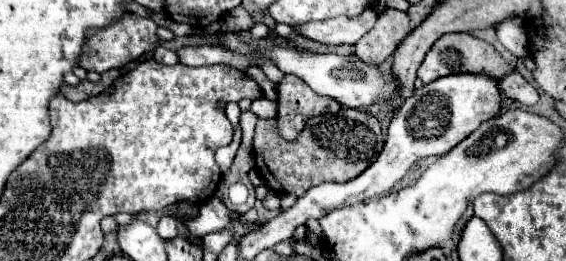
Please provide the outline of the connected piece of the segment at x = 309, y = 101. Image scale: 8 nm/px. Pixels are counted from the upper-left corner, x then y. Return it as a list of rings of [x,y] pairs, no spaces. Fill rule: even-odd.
[[[286,74],[278,82],[278,128],[286,140],[294,140],[306,118],[324,112],[338,112],[342,106],[328,96],[318,96],[306,82],[294,74]]]

